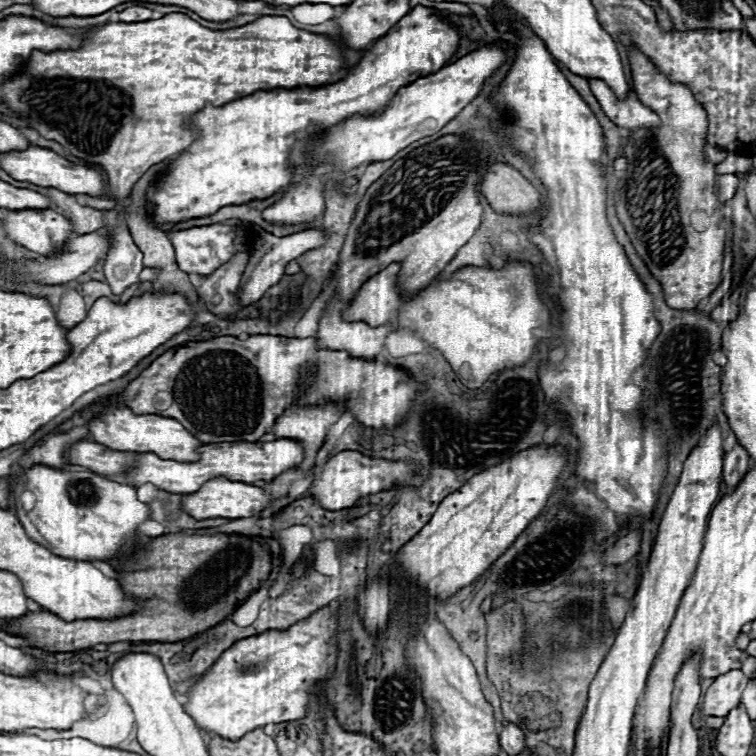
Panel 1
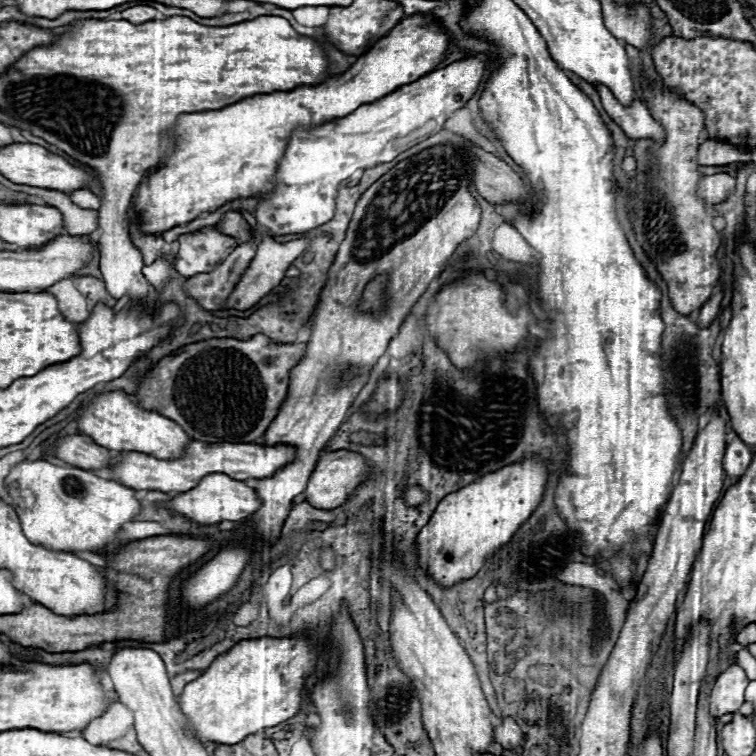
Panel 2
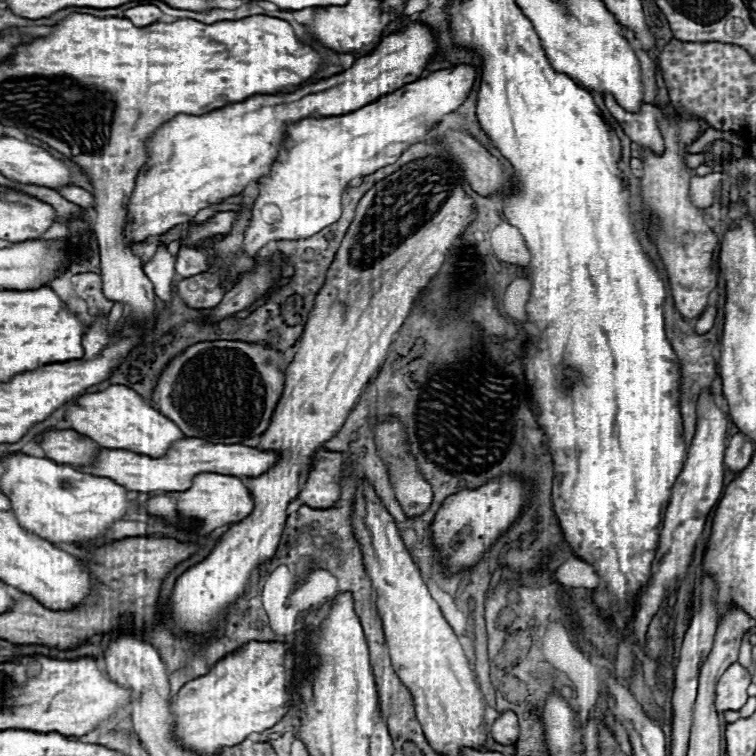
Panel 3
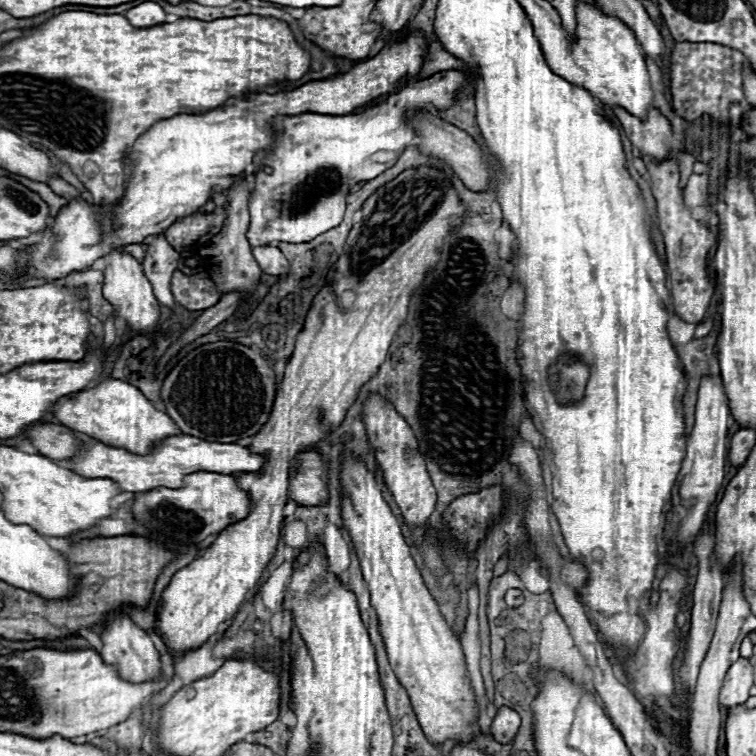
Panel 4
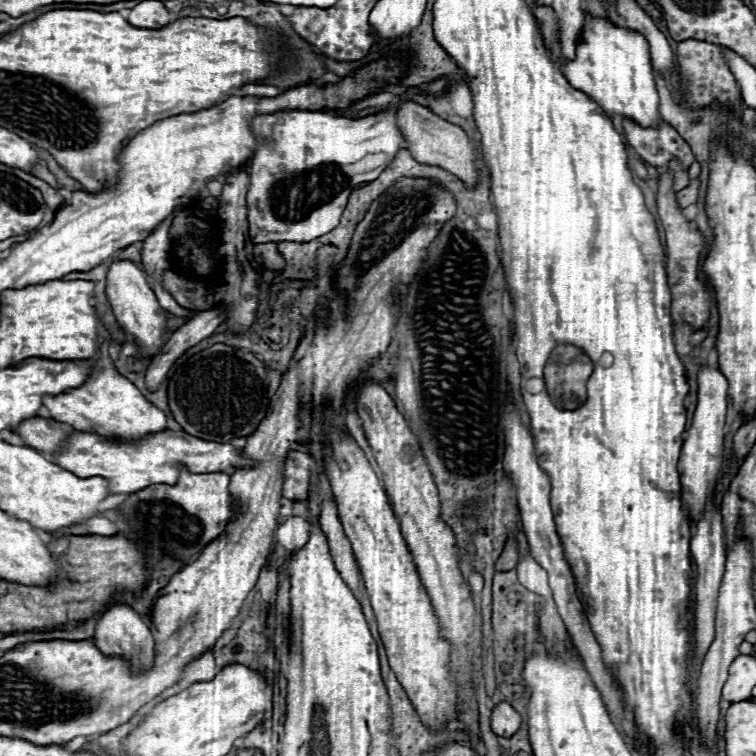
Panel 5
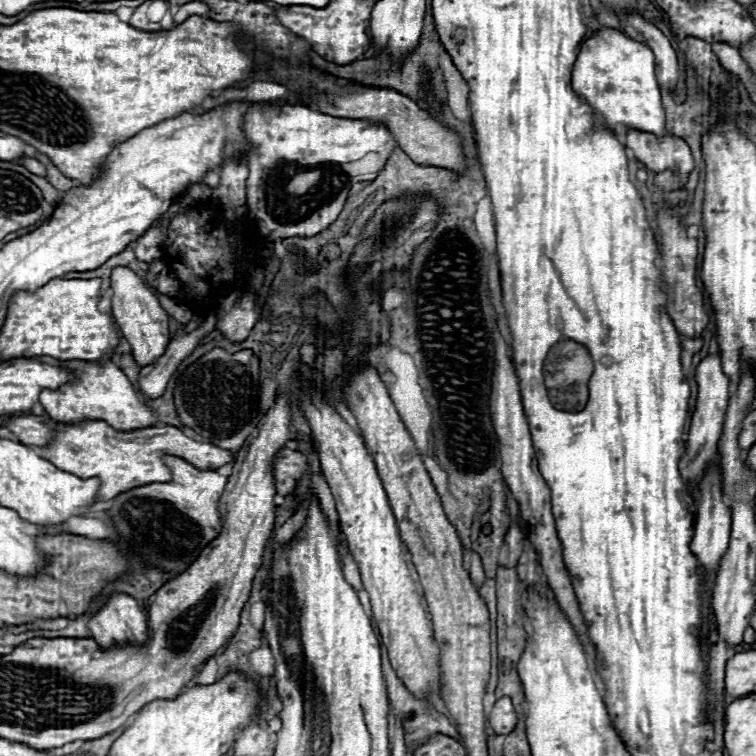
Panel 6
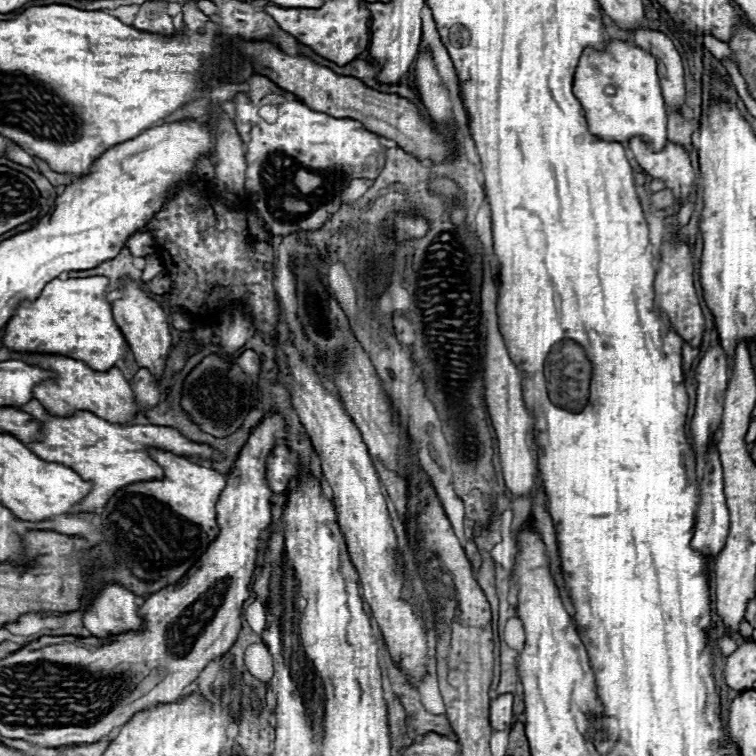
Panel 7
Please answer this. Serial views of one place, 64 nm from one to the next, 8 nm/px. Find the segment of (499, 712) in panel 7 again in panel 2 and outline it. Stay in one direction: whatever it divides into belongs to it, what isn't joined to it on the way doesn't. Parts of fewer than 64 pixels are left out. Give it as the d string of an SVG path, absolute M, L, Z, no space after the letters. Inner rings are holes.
M506 716L496 728L494 728L494 738L498 744L502 744L504 748L518 748L520 740L522 740L522 732L518 728L518 724L514 722L512 716Z

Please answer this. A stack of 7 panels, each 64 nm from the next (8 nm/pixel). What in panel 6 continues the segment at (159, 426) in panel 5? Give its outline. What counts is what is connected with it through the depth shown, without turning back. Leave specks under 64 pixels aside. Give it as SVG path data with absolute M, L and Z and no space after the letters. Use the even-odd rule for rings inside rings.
M68 360L60 362L60 366L70 370L74 374L74 380L62 384L56 390L40 392L40 404L46 408L52 420L56 422L104 420L116 430L134 430L134 428L148 428L158 424L156 414L138 398L132 382L112 362L100 366L82 360Z

